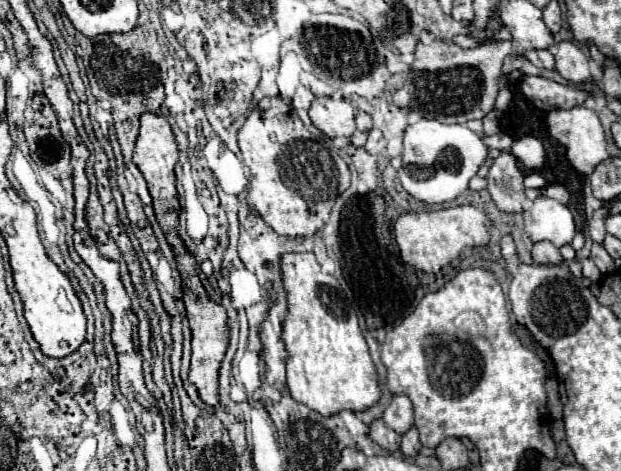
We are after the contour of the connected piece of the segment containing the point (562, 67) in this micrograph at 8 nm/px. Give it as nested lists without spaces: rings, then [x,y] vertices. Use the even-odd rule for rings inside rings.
[[[560,42],[552,52],[556,58],[556,70],[564,80],[572,84],[594,82],[592,72],[588,68],[588,56],[576,44]]]

